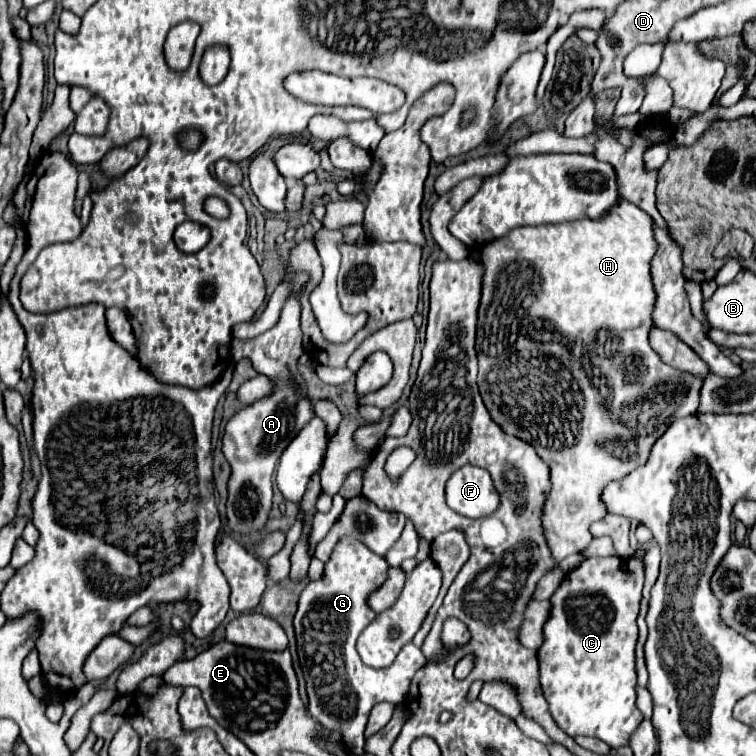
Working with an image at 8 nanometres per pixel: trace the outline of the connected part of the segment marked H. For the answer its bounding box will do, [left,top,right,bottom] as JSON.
[476,200,732,562]

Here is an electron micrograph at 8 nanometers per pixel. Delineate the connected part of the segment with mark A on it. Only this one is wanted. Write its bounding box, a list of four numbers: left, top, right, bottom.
[222,296,314,536]

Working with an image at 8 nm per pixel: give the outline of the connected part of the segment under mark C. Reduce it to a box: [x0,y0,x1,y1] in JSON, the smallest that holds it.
[538,558,642,748]

